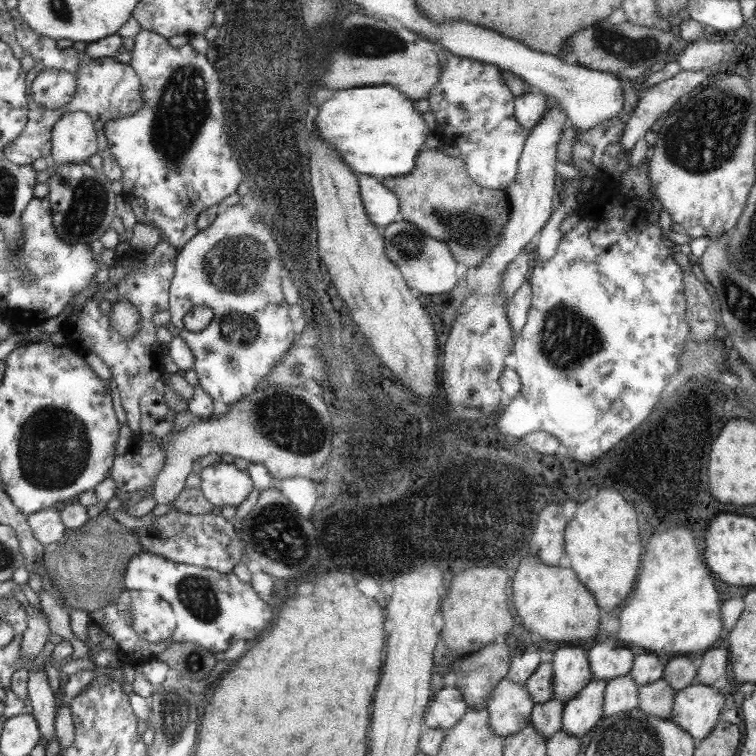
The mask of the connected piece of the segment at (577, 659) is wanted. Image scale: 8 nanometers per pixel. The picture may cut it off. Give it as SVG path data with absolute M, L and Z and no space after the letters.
M563 644L553 647L554 700L563 704L574 699L592 680L589 658L579 645Z

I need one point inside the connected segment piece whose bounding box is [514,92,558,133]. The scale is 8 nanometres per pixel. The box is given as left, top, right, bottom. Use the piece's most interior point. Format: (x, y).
(529, 108)

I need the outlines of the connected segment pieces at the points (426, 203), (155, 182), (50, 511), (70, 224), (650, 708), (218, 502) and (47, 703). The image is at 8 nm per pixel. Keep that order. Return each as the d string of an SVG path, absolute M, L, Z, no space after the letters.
M436 149L423 150L410 174L383 179L382 183L398 198L400 218L417 226L430 238L443 240L443 244L455 252L455 260L463 260L467 269L472 271L480 266L489 256L491 247L499 243L509 216L506 192L482 188L471 180L459 156L450 157Z
M139 28L139 31L132 37L132 40L133 48L130 51L131 59L128 64L133 68L133 72L140 78L141 100L143 100L141 113L112 120L107 126L103 124L103 133L105 133L105 139L107 139L109 152L113 155L113 158L117 161L117 165L119 165L121 169L122 176L120 180L123 186L122 195L132 209L136 223L155 225L154 228L161 231L159 239L167 241L167 243L173 245L177 251L181 251L185 243L189 242L193 236L198 235L195 221L200 212L211 206L220 206L220 202L225 197L235 193L235 188L237 188L237 184L243 180L243 176L241 176L241 172L239 172L239 166L237 166L231 150L229 150L227 134L223 132L223 106L221 106L221 102L219 102L219 78L217 78L215 68L207 62L205 55L197 54L197 51L195 51L188 42L179 47L173 47L169 45L166 37L159 36L158 33L151 32L150 29Z
M53 506L26 515L26 521L35 540L45 548L64 537L64 526L59 511Z
M61 163L59 168L55 168L55 172L51 174L45 184L49 188L49 193L46 195L46 200L50 202L50 212L52 213L52 224L54 232L57 236L67 242L67 244L77 245L77 242L83 242L83 245L89 245L89 242L100 238L105 230L111 224L111 218L115 215L115 194L109 186L110 180L105 178L101 172L95 172L93 167L89 168L85 163Z
M657 680L655 683L639 686L636 708L640 713L651 716L669 718L673 714L674 696L677 692L667 681Z
M220 460L203 467L200 473L200 489L213 506L223 508L229 505L237 508L253 487L246 470Z
M44 670L27 672L27 692L31 703L31 716L38 723L38 732L46 742L55 738L54 718L56 714L53 692L47 682Z

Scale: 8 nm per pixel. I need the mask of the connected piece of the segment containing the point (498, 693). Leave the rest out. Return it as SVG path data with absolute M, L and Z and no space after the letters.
M503 678L491 692L486 710L490 714L491 730L499 737L512 737L530 724L534 702L525 685Z

